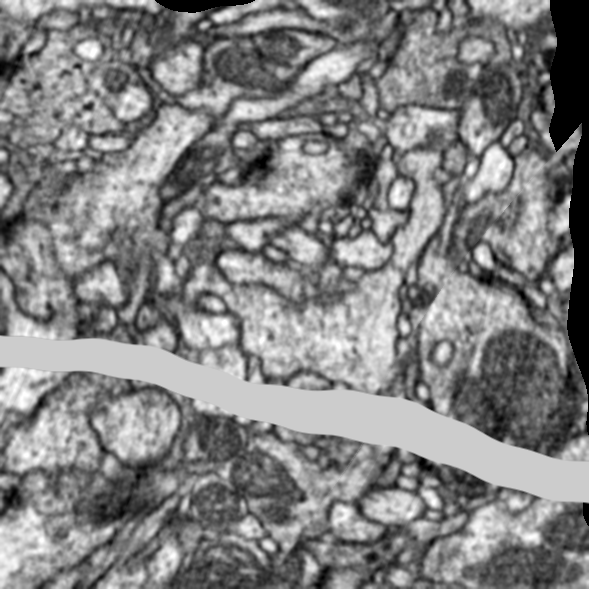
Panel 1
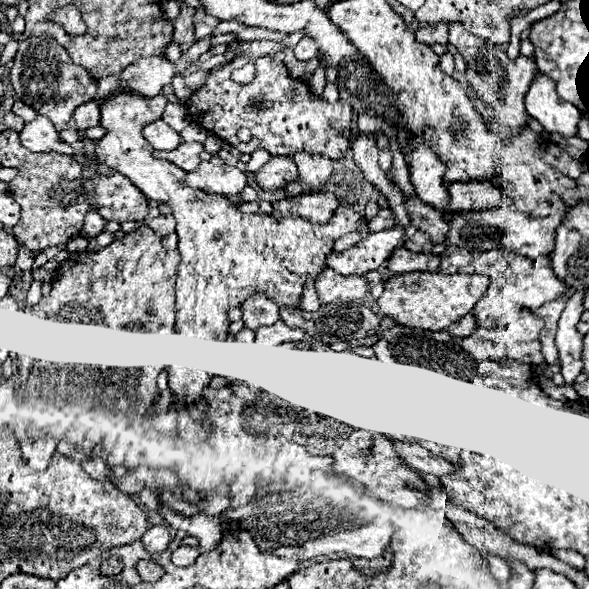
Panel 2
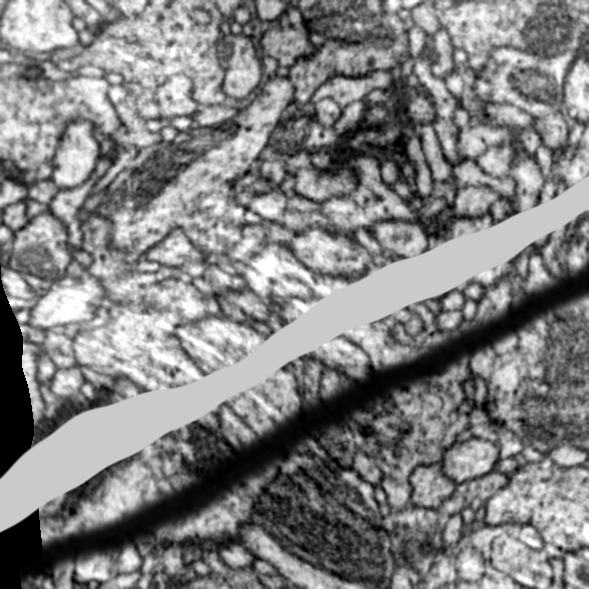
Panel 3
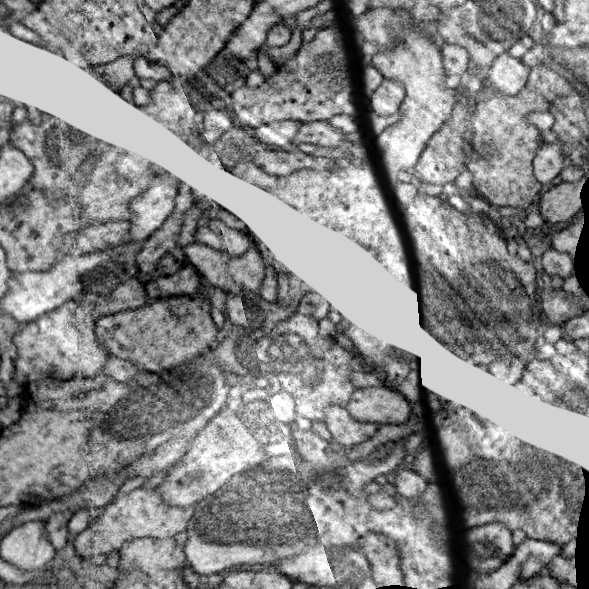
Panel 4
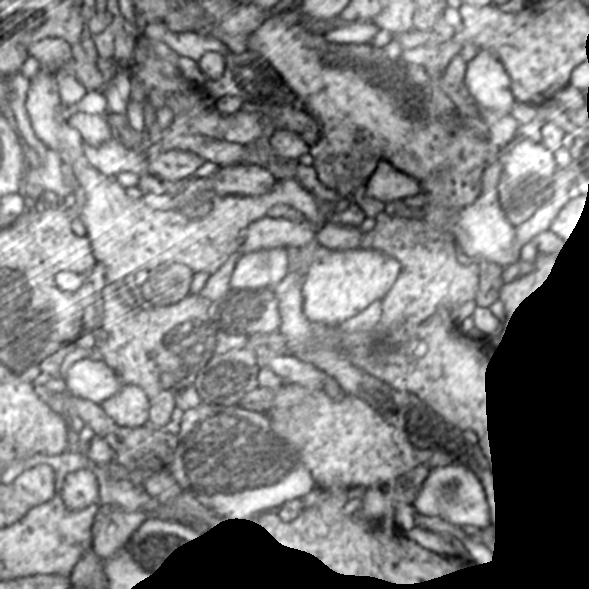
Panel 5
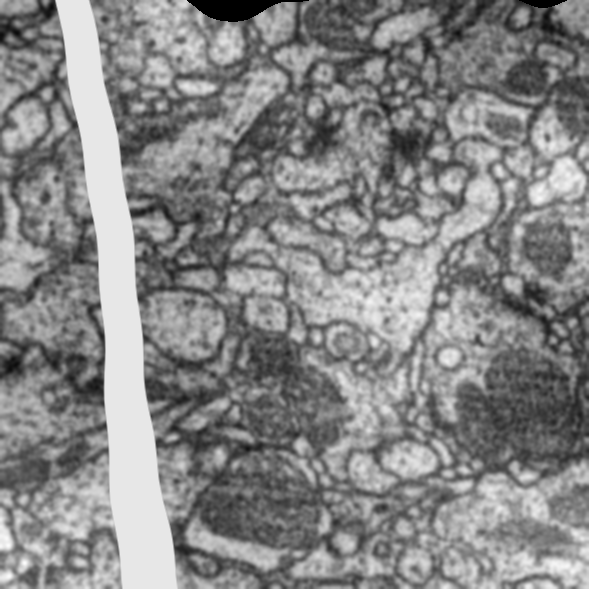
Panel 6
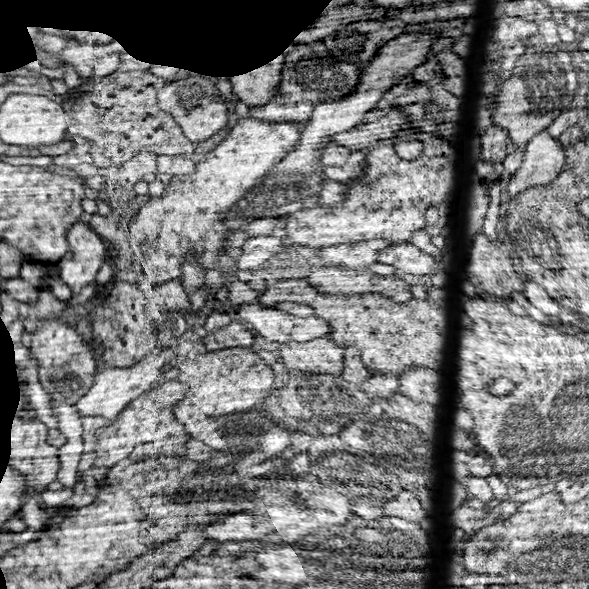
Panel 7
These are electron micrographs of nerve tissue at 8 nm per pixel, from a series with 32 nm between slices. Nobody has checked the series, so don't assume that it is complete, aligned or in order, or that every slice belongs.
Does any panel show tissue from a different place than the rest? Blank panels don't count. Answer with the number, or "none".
none

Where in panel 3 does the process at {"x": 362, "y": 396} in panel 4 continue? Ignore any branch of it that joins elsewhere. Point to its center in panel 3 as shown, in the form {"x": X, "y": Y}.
{"x": 465, "y": 461}

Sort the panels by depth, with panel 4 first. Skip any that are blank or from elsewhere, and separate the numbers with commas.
4, 2, 7, 1, 6, 5, 3

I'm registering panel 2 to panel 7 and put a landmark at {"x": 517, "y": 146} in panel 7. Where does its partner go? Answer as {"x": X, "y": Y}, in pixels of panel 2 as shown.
{"x": 65, "y": 125}

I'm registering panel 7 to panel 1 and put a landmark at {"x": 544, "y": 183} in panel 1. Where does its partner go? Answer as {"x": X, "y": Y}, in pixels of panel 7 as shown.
{"x": 580, "y": 220}

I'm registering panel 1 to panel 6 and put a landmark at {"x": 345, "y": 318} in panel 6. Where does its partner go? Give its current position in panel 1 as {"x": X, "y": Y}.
{"x": 309, "y": 366}

